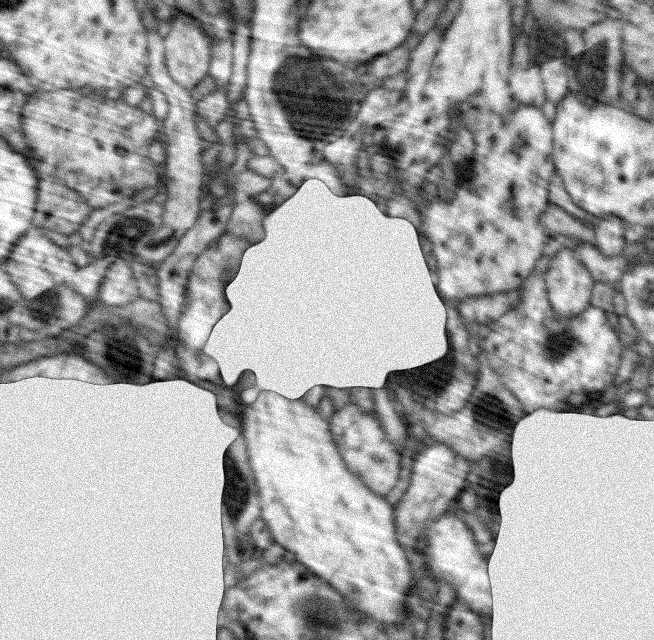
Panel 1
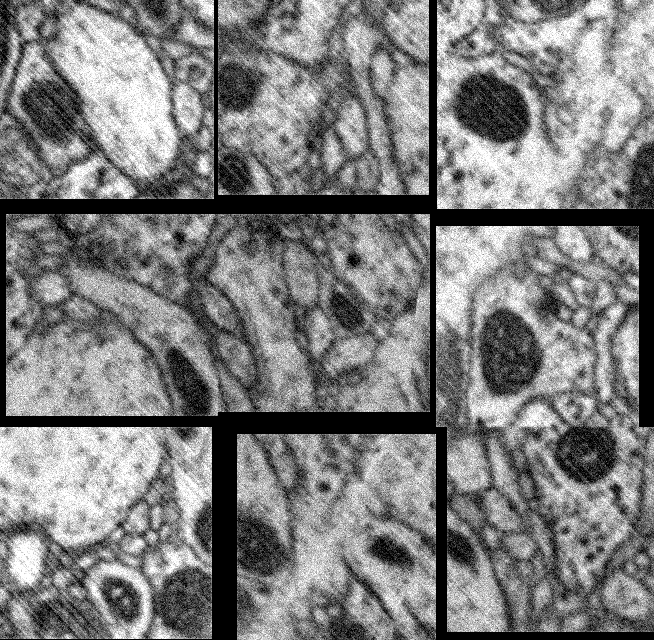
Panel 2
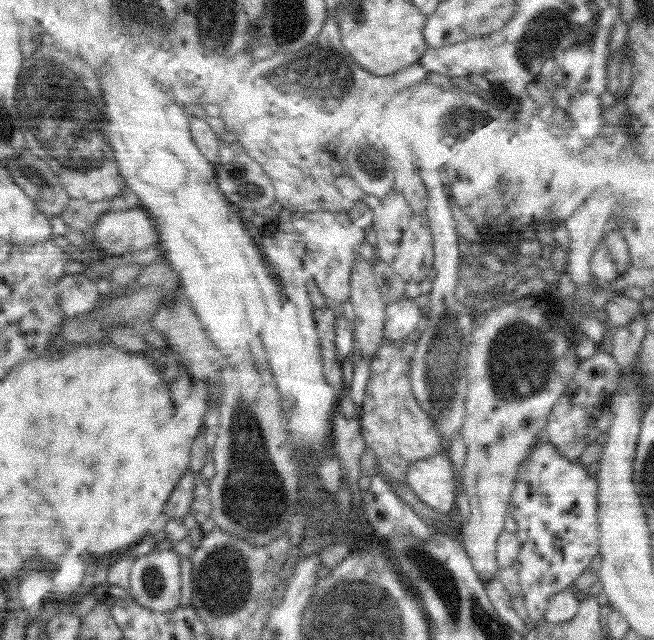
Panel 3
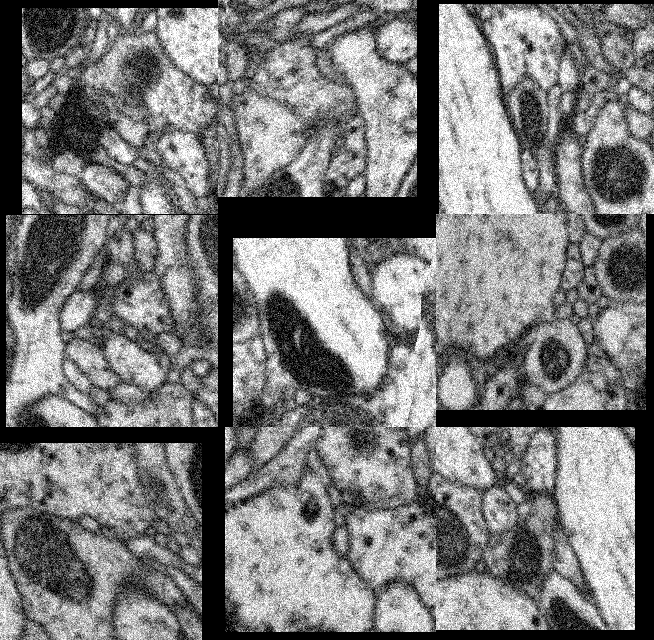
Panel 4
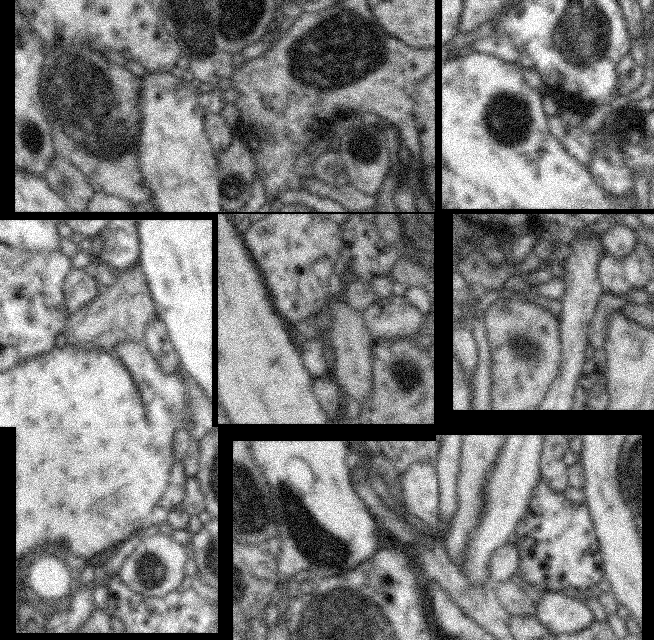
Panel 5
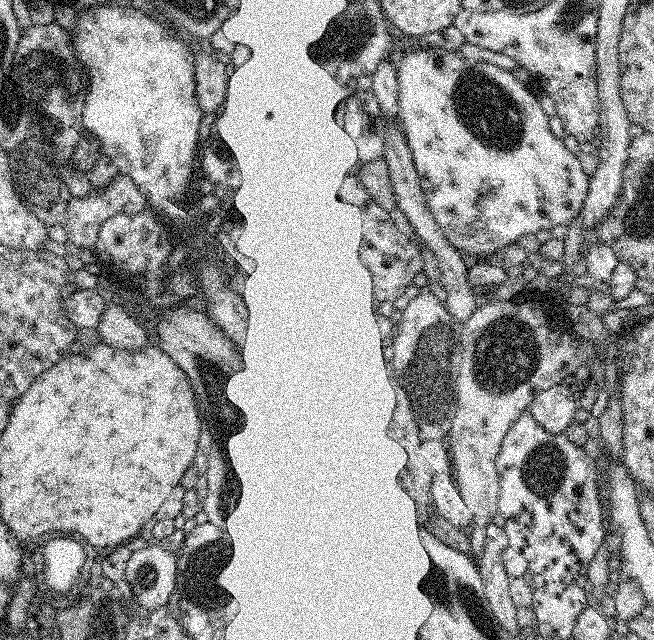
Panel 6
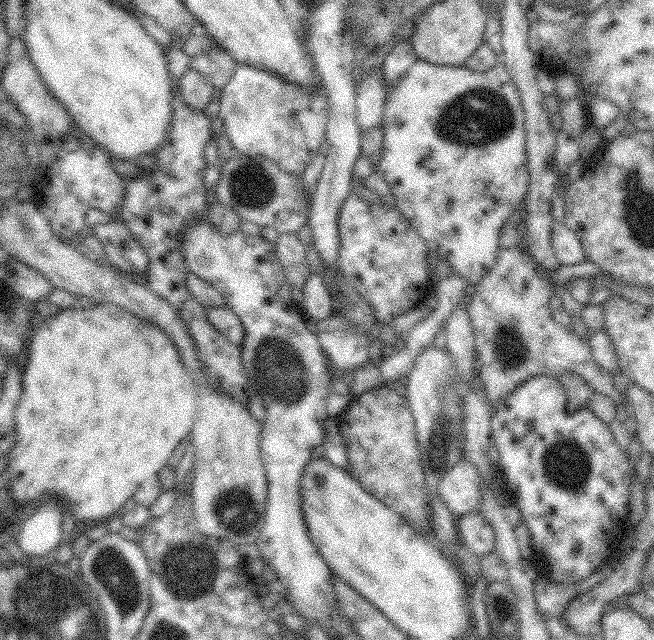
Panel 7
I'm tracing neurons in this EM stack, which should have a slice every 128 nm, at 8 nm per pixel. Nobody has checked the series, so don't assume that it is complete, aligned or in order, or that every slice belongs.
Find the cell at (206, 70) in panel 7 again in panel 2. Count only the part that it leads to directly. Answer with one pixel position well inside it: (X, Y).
(198, 72)

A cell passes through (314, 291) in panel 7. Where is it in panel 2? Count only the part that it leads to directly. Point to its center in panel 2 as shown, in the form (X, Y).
(317, 325)

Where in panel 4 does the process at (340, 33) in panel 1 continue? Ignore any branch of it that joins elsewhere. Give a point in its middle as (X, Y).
(198, 37)

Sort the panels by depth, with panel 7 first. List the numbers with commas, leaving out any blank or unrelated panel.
7, 2, 6, 3, 5, 4, 1

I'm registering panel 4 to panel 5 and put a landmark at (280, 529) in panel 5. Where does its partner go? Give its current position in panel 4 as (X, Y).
(276, 336)

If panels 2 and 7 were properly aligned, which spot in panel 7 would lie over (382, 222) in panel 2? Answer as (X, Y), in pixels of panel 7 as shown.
(382, 214)

